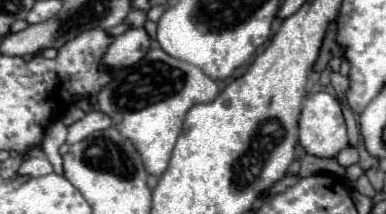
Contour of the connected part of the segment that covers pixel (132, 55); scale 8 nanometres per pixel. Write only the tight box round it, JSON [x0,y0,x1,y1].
[102,27,150,69]

